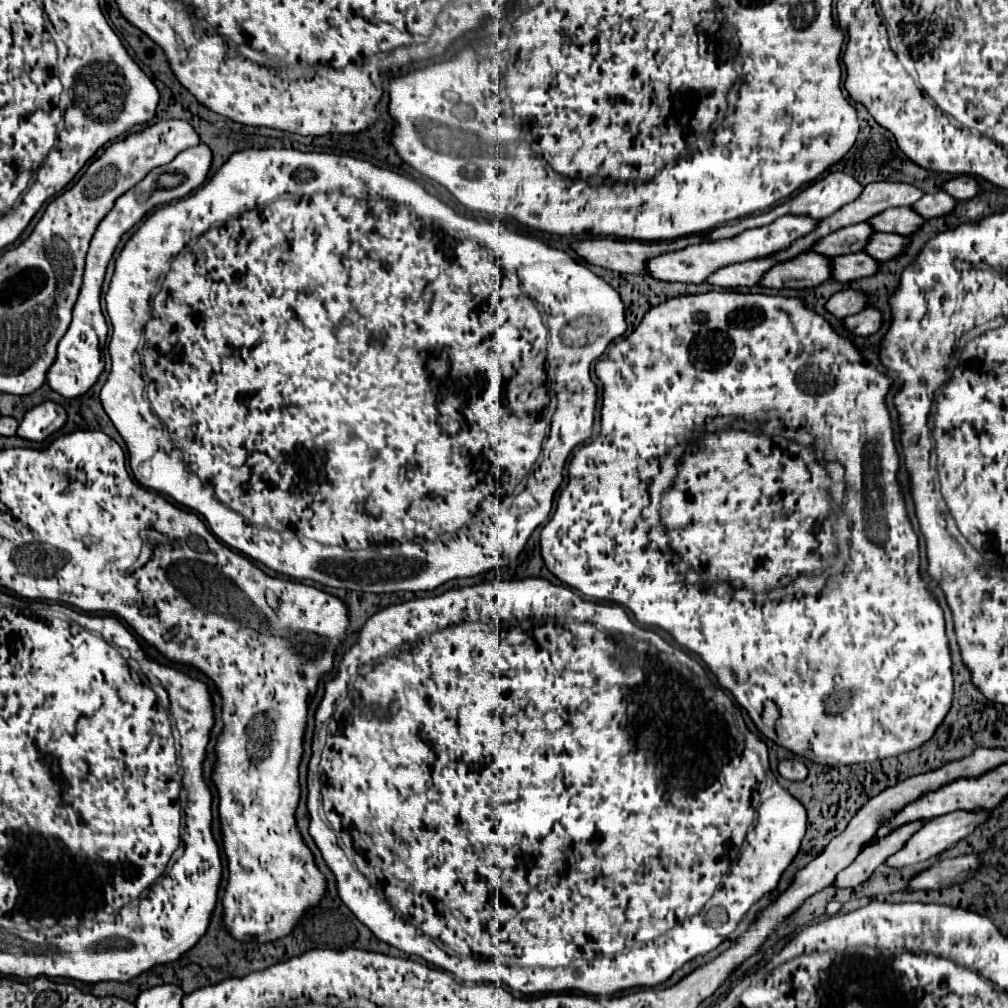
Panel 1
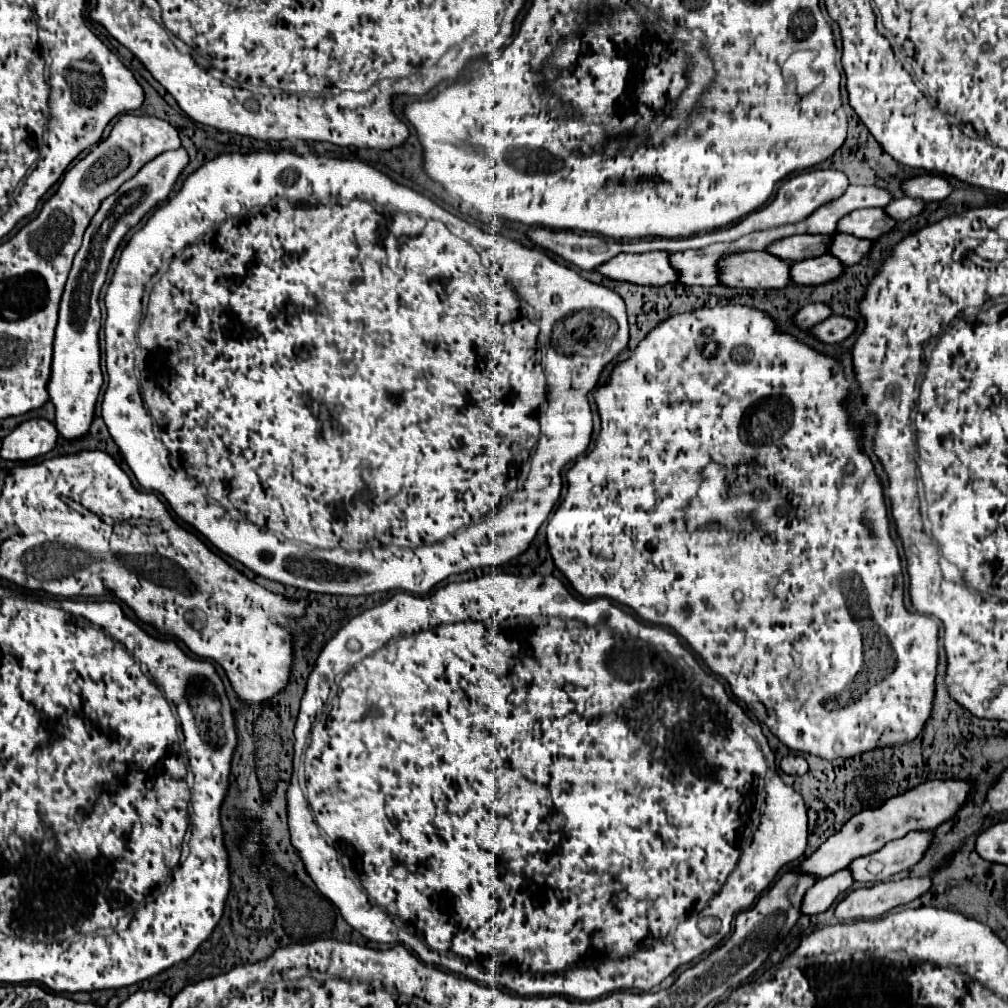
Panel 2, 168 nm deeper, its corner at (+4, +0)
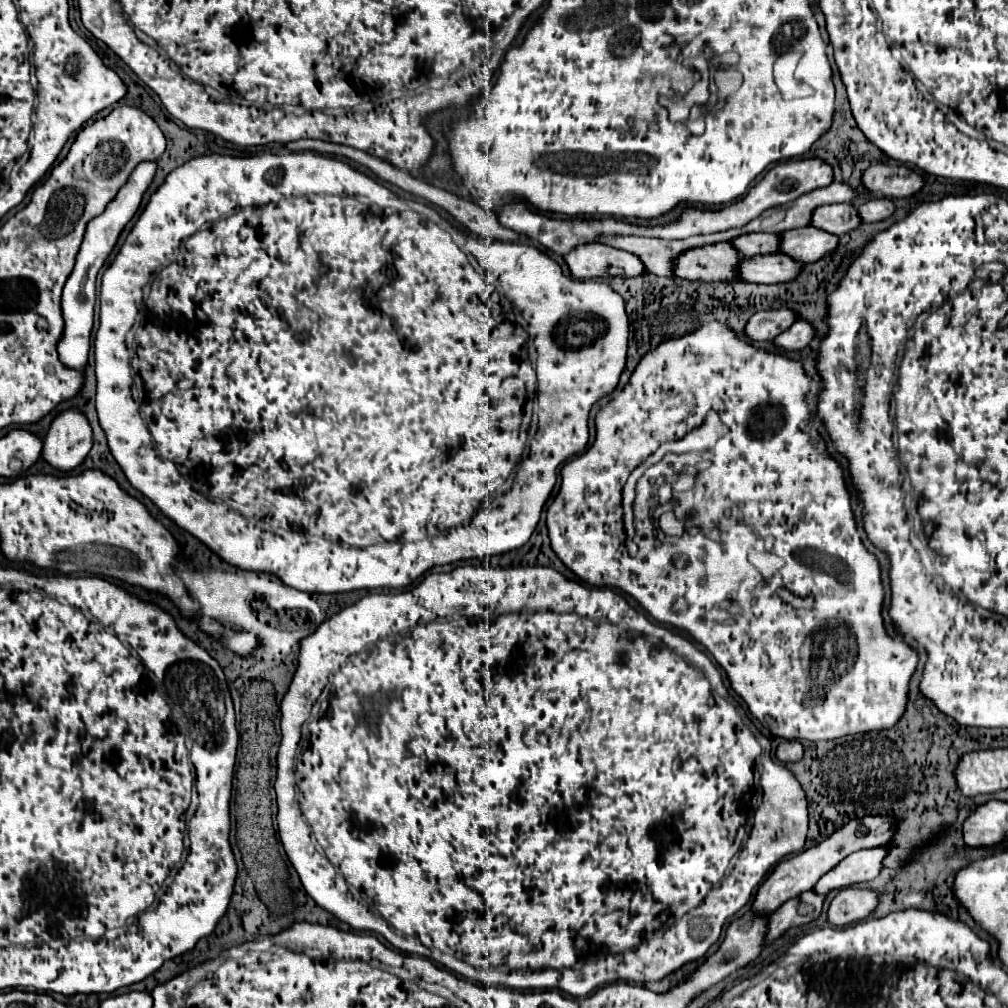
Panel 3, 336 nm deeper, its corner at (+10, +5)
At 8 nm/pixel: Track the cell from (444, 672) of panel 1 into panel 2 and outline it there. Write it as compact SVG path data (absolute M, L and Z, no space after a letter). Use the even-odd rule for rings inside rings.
M494 568L494 569L492 569L492 570L491 570L491 571L490 571L490 573L488 573L488 574L486 574L486 575L484 575L484 577L480 577L480 579L472 579L472 581L464 581L464 582L458 582L458 583L448 583L448 585L446 585L446 587L440 587L440 589L438 589L438 591L436 591L436 593L431 593L431 594L429 594L429 595L426 595L426 596L421 596L421 595L414 595L414 594L412 594L412 593L408 593L408 592L404 592L404 591L399 591L399 592L397 592L397 593L396 593L396 595L394 595L394 597L392 597L392 599L390 599L390 601L386 601L386 603L382 603L382 605L378 605L378 607L372 607L372 609L368 609L368 611L364 611L364 613L362 613L362 615L358 615L358 617L354 617L354 619L350 619L350 621L348 621L348 623L346 623L346 625L344 625L344 627L342 627L342 629L340 629L340 631L338 631L338 633L336 633L336 635L334 635L334 637L332 637L332 639L330 639L330 641L328 641L328 643L326 643L326 647L324 647L324 649L322 649L322 653L320 653L320 657L318 657L318 661L316 661L316 665L314 665L314 671L312 671L312 673L310 673L310 677L308 677L308 685L306 685L306 693L304 693L304 697L302 697L302 705L300 705L300 711L299 711L299 714L298 714L298 721L296 721L296 725L295 725L295 728L294 728L294 737L295 737L295 738L296 738L296 743L294 743L294 751L296 751L296 757L294 757L294 777L292 777L292 783L290 783L290 787L288 787L288 825L290 825L290 835L292 835L292 845L294 845L294 847L296 847L296 849L298 849L298 853L300 853L300 857L302 857L302 861L304 861L304 865L306 865L306 871L308 871L308 873L310 873L310 877L312 877L312 879L314 879L314 883L316 883L316 885L318 885L318 889L320 889L320 891L322 891L322 895L326 895L326 897L328 897L328 899L330 899L330 901L332 901L332 903L334 903L334 905L336 905L336 907L338 907L338 909L340 909L340 913L342 913L342 917L344 917L344 919L346 919L346 921L348 921L348 923L350 923L350 925L352 925L352 927L354 927L354 929L356 929L356 931L360 931L360 933L362 933L362 935L364 935L364 937L366 937L366 939L370 939L370 941L376 941L376 943L386 943L386 945L406 945L406 947L408 947L408 949L412 949L412 951L414 951L414 953L416 953L416 955L418 955L418 957L420 957L420 959L422 959L422 961L424 961L424 963L428 963L428 965L430 965L430 963L432 963L432 965L438 965L438 967L442 967L442 969L448 969L448 971L452 971L452 973L454 973L454 975L460 975L460 977L466 977L466 979L470 979L470 981L478 981L478 983L484 983L484 985L486 985L486 983L490 983L490 985L492 985L492 987L496 987L496 985L498 985L498 987L506 987L506 989L510 989L510 991L514 991L514 993L518 993L518 995L566 995L566 997L574 997L574 999L580 999L580 1001L594 1001L594 999L598 999L598 997L602 997L602 995L608 995L608 993L614 993L614 991L624 991L624 989L638 989L638 991L650 991L650 989L652 989L652 987L656 987L656 985L660 985L660 983L662 983L662 981L664 981L664 979L666 979L666 977L668 977L668 975L670 975L670 973L672 973L672 971L674 971L674 969L676 969L676 967L680 967L680 965L686 965L686 963L690 963L690 961L694 961L694 959L696 959L696 957L700 957L700 955L702 955L702 953L706 953L706 951L710 951L710 949L714 949L714 947L716 947L716 945L718 945L718 943L720 943L720 941L722 941L722 939L726 939L726 935L728 935L728 933L730 933L730 932L731 932L731 929L732 929L732 922L733 922L733 920L734 920L734 917L736 917L736 915L738 915L738 913L739 913L739 912L740 912L740 911L744 911L744 910L746 910L746 909L748 909L748 907L750 907L750 905L752 905L752 903L754 903L754 899L756 899L756 897L758 897L758 895L760 895L760 893L762 893L762 891L764 891L764 889L768 889L768 885L770 885L770 883L772 883L772 879L774 879L774 877L776 877L776 873L778 873L778 871L780 871L780 869L782 869L782 867L784 867L784 865L788 865L788 863L792 863L792 861L796 861L796 859L798 859L798 857L800 857L800 855L802 855L802 853L804 853L804 847L806 847L806 837L808 837L808 817L806 817L806 805L804 805L804 799L802 799L802 795L798 795L798 793L796 793L796 791L794 791L794 789L792 789L792 787L788 787L788 785L784 785L784 781L782 781L782 779L780 779L780 776L779 776L779 775L776 775L776 776L775 776L775 777L774 777L774 779L768 779L768 777L766 777L766 772L767 772L767 769L768 769L768 765L767 765L767 762L766 762L766 760L765 760L765 757L764 757L764 756L763 756L763 754L762 754L762 753L760 753L760 749L758 749L758 747L756 747L756 741L754 741L754 739L752 739L752 737L748 737L748 735L746 735L746 733L744 733L744 729L742 729L742 725L738 725L738 723L736 723L736 721L734 721L734 713L732 713L732 711L730 711L730 709L728 709L728 705L726 705L726 701L724 701L724 699L722 699L722 697L720 697L720 695L718 695L718 691L716 691L716 689L722 689L722 685L720 685L720 683L718 683L718 681L717 681L717 680L716 680L716 679L714 679L714 678L712 678L712 677L709 677L709 676L708 676L708 674L707 674L707 673L706 673L706 671L705 671L705 670L704 670L704 669L702 669L702 666L701 666L701 665L700 665L700 663L699 663L699 662L698 662L698 661L697 661L697 659L694 659L694 657L692 657L692 653L690 653L690 651L688 651L688 649L684 649L684 647L682 647L682 645L680 645L680 641L678 641L678 639L676 639L676 635L674 635L674 633L670 633L670 631L668 631L668 629L664 629L664 627L658 627L658 625L644 625L644 623L642 623L642 621L638 621L638 619L634 619L634 617L632 617L632 615L628 615L628 613L626 613L626 611L622 611L622 609L620 609L620 607L618 607L618 605L614 605L614 603L612 603L612 601L608 601L608 599L594 599L594 601L580 601L580 599L576 599L576 597L572 597L572 595L570 595L570 593L568 593L568 589L564 589L564 585L562 585L562 581L560 581L560 579L556 579L556 577L552 577L552 575L548 575L548 577L542 577L542 575L531 575L531 576L521 576L521 575L513 575L513 574L508 574L508 573L506 573L506 572L504 572L504 571L502 571L502 570L501 570L501 569L499 569L499 568ZM554 615L558 615L558 617L554 617ZM506 619L512 619L512 621L506 621ZM630 635L638 635L638 637L630 637ZM352 641L354 641L354 643L358 643L358 647L356 647L356 649L352 649L352 647L350 647L350 643L352 643ZM616 647L618 647L618 649L616 649ZM682 659L684 659L684 663L682 663ZM338 673L340 673L340 681L338 681L338 683L336 683L336 685L334 685L334 681L336 681L336 675L338 675ZM330 691L332 691L332 695L330 695ZM328 697L330 697L330 699L328 699ZM322 711L324 711L324 715L322 715ZM316 719L318 719L318 721L316 721ZM312 725L314 725L314 727L312 727ZM311 729L312 729L312 733L310 733L310 732L311 732ZM348 731L350 731L350 739L352 739L352 741L348 741ZM364 731L366 731L366 733L364 733ZM308 743L310 743L310 745L308 745ZM306 747L308 747L308 749L306 749ZM304 751L306 751L306 761L304 761L304 757L300 757L300 755L304 755ZM302 763L304 763L304 765L306 765L306 781L308 781L308 783L306 783L306 789L308 789L308 801L306 801L306 795L304 795L304 791L302 791L302 787L300 787L300 783L298 783L298 777L296 777L296 773L298 773L298 771L300 771L300 769L302 769ZM684 773L692 773L692 777L686 777L686 775L684 775ZM682 775L684 775L684 779L718 779L718 781L678 781L678 779L682 779ZM694 775L696 775L696 777L694 777ZM764 779L766 779L766 781L764 781ZM764 783L766 783L766 785L764 785ZM763 792L764 792L764 793L766 793L766 803L764 803L764 809L762 809L762 793L763 793ZM786 811L790 811L790 813L786 813ZM800 813L802 813L802 815L800 815ZM322 829L324 829L324 833L326 833L326 835L328 835L328 837L330 837L330 843L328 843L328 841L326 841L326 839L324 839L324 837L322 837ZM754 829L756 829L756 831L754 831ZM752 831L754 831L754 835L752 835ZM750 837L752 837L752 841L750 841ZM360 839L362 839L362 841L360 841ZM746 845L748 845L748 847L746 847ZM744 847L746 847L746 851L744 851ZM796 847L798 847L798 849L796 849ZM770 849L772 849L772 851L770 851ZM738 857L740 857L740 859L738 859ZM736 861L738 861L738 863L737 863L737 865L736 865ZM734 865L736 865L736 866L738 866L738 867L734 867ZM732 869L734 869L734 875L730 875L730 873L732 873Z

